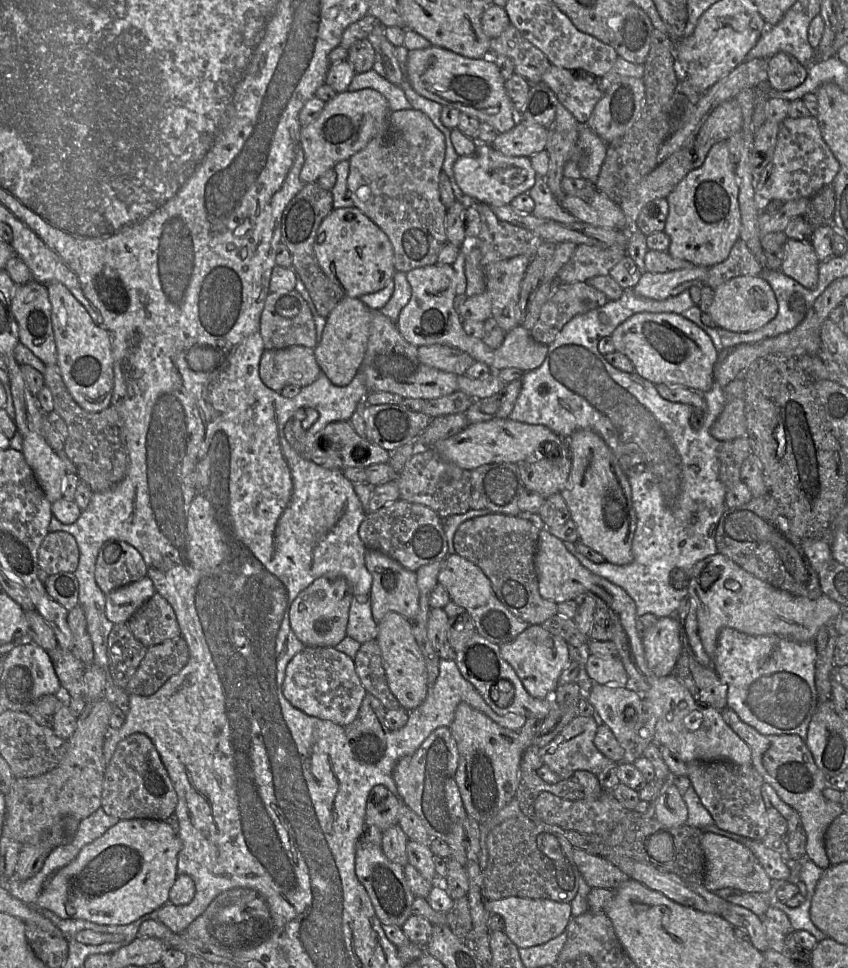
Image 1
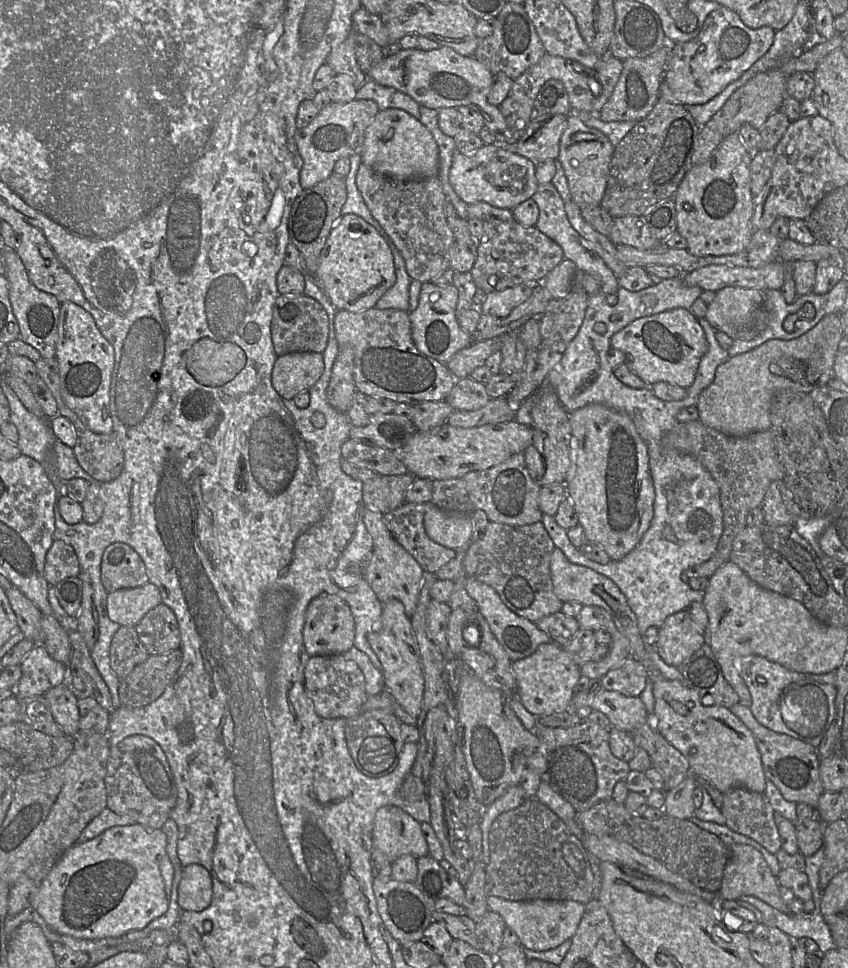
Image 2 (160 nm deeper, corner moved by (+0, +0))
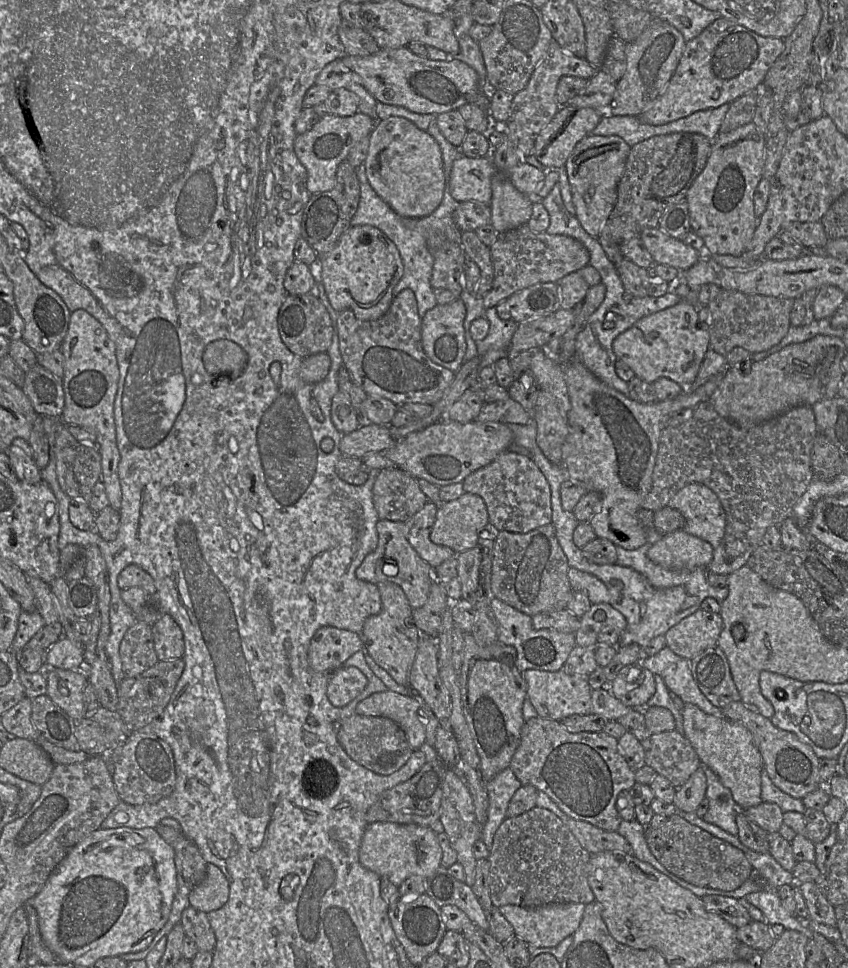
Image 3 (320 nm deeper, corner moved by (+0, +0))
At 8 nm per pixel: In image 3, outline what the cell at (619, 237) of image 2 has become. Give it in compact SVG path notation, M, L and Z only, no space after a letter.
M658 228L643 229L639 239L655 263L674 267L680 273L696 264L702 257L703 251L697 251Z

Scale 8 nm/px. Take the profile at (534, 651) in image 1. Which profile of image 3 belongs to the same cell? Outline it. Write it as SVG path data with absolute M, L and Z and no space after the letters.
M528 669L521 673L527 683L527 698L541 718L562 721L572 715L592 714L591 691L587 677L569 675L562 669L556 672Z

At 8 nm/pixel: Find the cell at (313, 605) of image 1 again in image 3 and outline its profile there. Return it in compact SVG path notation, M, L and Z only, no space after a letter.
M332 626L319 628L308 649L308 661L317 672L333 672L364 647L361 635Z

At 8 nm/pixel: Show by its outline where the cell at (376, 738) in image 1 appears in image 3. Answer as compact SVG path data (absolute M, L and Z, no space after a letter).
M354 714L335 722L335 732L340 745L350 758L380 775L391 775L398 771L414 751L404 730L387 717Z

